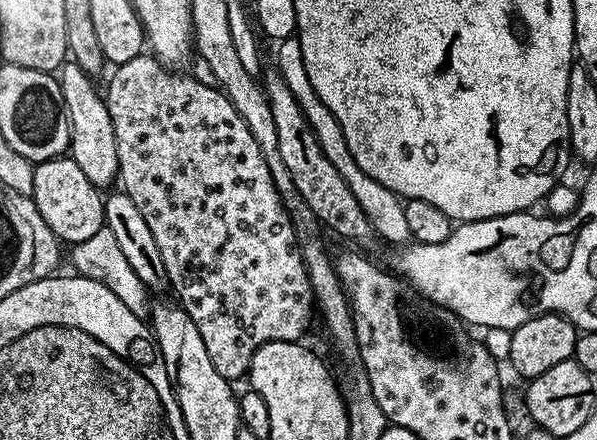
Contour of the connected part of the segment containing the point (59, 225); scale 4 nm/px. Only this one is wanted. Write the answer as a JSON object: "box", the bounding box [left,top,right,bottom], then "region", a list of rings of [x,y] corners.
{"box":[32,156,106,244],"region":[[[63,156],[53,162],[37,163],[34,167],[34,176],[32,197],[36,208],[40,212],[40,216],[43,217],[45,224],[48,224],[48,228],[63,243],[75,244],[89,240],[104,227],[106,216],[103,191],[94,186],[92,180],[88,180],[88,176],[84,176],[80,164],[76,164],[73,157]]]}

